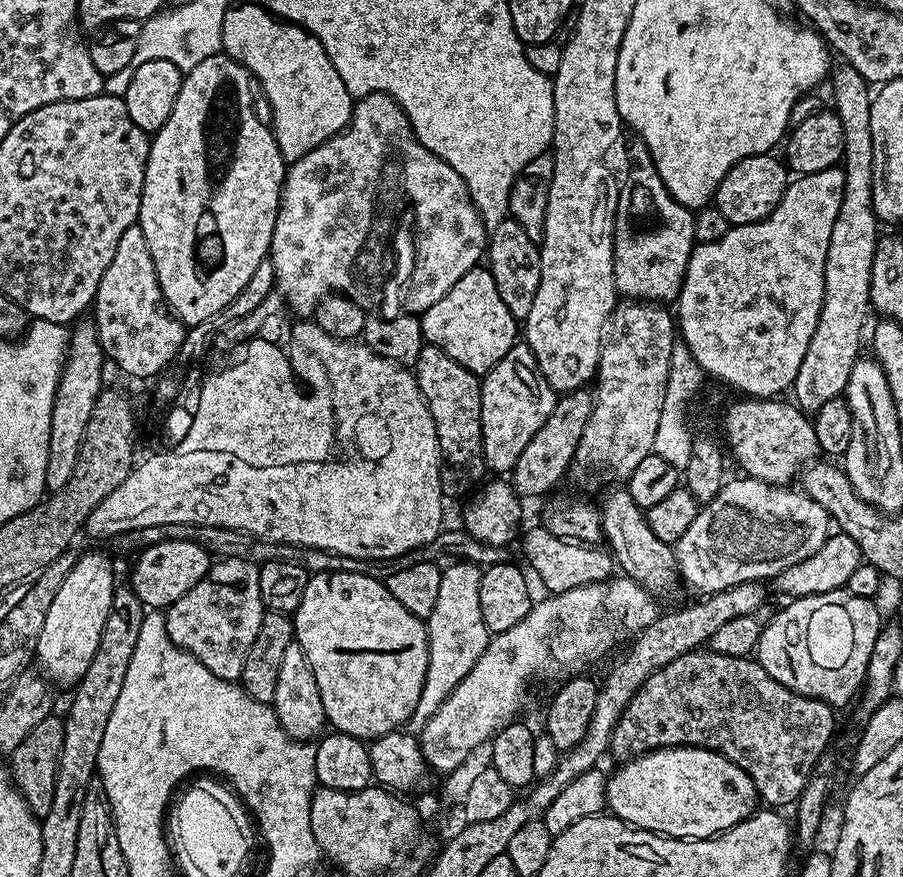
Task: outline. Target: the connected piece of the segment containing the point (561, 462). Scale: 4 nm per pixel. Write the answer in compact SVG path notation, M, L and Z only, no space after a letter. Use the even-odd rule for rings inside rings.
M577 390L563 393L557 399L554 410L546 422L542 422L542 430L530 438L526 450L518 454L518 462L510 473L510 483L521 498L528 496L544 496L573 467L578 450L578 442L582 442L582 430L586 430L586 422L592 413L594 396L591 391Z

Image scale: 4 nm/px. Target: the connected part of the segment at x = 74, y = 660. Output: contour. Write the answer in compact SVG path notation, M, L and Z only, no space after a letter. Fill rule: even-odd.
M100 552L81 555L70 574L66 574L66 582L54 594L54 602L46 610L46 622L42 622L42 634L36 639L34 660L37 665L40 663L39 671L49 681L74 686L94 662L102 626L106 626L106 614L110 614L110 602L118 587L115 580L111 562Z

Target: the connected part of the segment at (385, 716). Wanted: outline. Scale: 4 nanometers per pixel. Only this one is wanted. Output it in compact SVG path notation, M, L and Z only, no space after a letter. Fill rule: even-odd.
M317 572L309 575L306 590L302 594L302 602L294 613L294 640L302 646L306 658L310 662L310 670L314 670L314 682L318 682L318 690L322 694L324 719L337 732L345 732L357 736L359 740L371 742L380 736L403 729L408 719L414 714L418 700L422 696L423 683L426 682L428 666L428 629L425 621L419 620L406 606L400 605L398 598L390 594L387 583L383 579L354 574L353 572Z

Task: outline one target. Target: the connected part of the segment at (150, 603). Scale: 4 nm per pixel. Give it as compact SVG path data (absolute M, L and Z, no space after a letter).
M191 538L163 540L157 544L147 545L136 558L130 586L148 610L166 610L174 602L178 602L178 598L190 591L214 563L208 549Z

